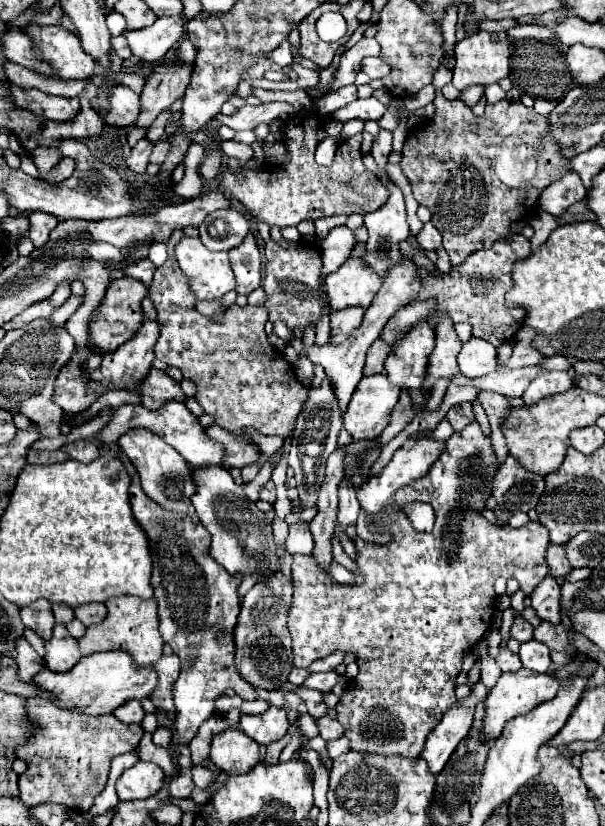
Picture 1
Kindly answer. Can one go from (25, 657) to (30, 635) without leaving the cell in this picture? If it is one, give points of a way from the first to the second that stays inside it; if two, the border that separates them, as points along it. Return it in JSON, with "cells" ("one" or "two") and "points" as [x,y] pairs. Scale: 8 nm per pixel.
{"cells":"two","points":[[25,639],[34,648],[35,652],[37,652],[37,654],[39,654],[39,656],[41,656],[41,658],[43,658],[44,660]]}

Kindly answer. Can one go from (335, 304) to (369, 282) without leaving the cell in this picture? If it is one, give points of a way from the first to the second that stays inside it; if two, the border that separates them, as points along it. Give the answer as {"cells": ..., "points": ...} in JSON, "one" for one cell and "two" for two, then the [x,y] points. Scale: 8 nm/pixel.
{"cells":"one","points":[[345,298]]}

